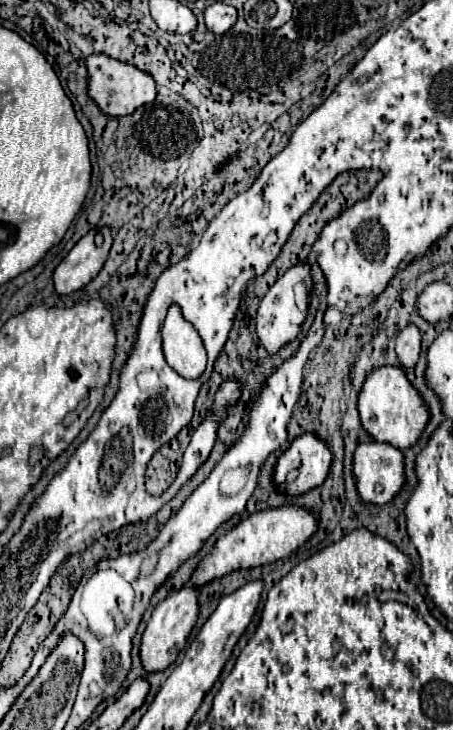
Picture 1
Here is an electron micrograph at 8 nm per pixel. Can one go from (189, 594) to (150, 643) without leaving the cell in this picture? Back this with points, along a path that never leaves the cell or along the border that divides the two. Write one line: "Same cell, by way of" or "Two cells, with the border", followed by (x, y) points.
Same cell, by way of (174, 618)

